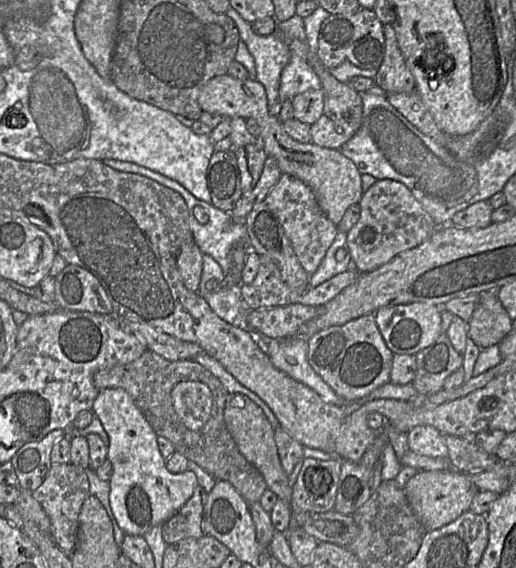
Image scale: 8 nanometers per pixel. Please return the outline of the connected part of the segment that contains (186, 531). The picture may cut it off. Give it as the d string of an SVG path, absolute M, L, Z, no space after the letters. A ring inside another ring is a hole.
M198 485L191 498L162 525L162 536L167 544L205 535L203 512L208 495L209 493Z

